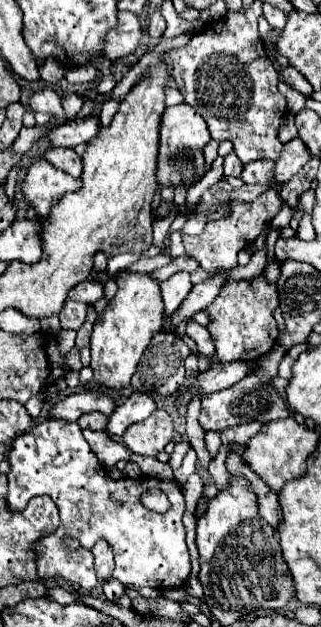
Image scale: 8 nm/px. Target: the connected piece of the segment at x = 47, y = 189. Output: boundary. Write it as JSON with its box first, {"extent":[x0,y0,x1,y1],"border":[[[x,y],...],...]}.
{"extent":[22,160,76,218],"border":[[[38,160],[30,166],[22,190],[38,216],[46,218],[64,194],[76,192],[76,178],[70,178],[70,174],[52,166],[48,160]]]}

